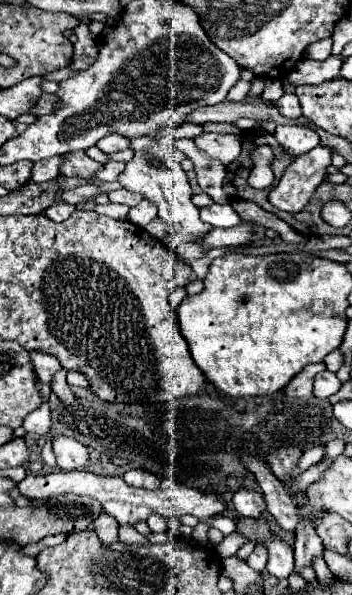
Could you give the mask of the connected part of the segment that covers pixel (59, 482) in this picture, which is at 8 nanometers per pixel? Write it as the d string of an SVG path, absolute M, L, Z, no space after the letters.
M84 470L74 472L50 472L50 474L28 474L22 482L18 482L18 490L22 496L32 500L48 500L60 494L76 494L76 496L90 496L98 500L106 514L114 516L118 524L122 526L136 526L136 522L146 522L152 514L166 514L166 516L182 516L182 514L194 514L196 518L204 520L208 516L222 514L226 510L226 504L216 494L202 494L194 488L186 488L184 484L170 482L168 486L160 486L158 490L142 490L134 488L124 482L120 476L98 476Z

